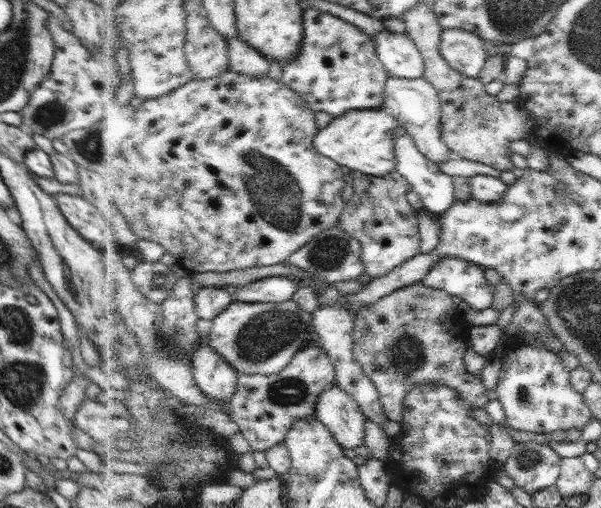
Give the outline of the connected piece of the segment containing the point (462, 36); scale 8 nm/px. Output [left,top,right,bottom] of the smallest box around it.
[442,29,490,78]

